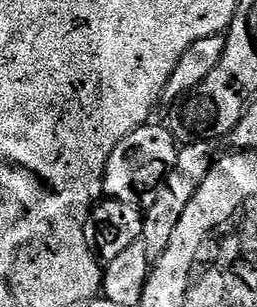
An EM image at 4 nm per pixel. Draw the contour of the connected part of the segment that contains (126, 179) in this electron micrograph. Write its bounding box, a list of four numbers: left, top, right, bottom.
[103,124,179,208]

